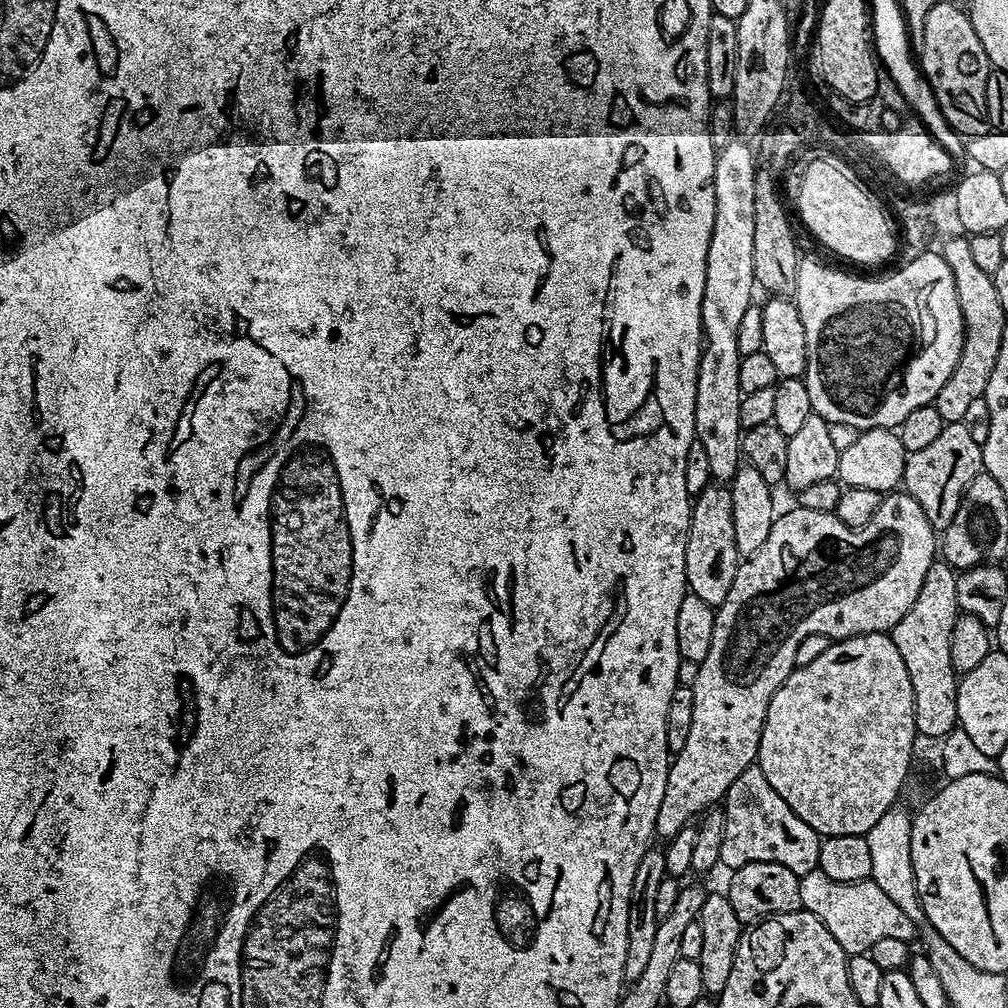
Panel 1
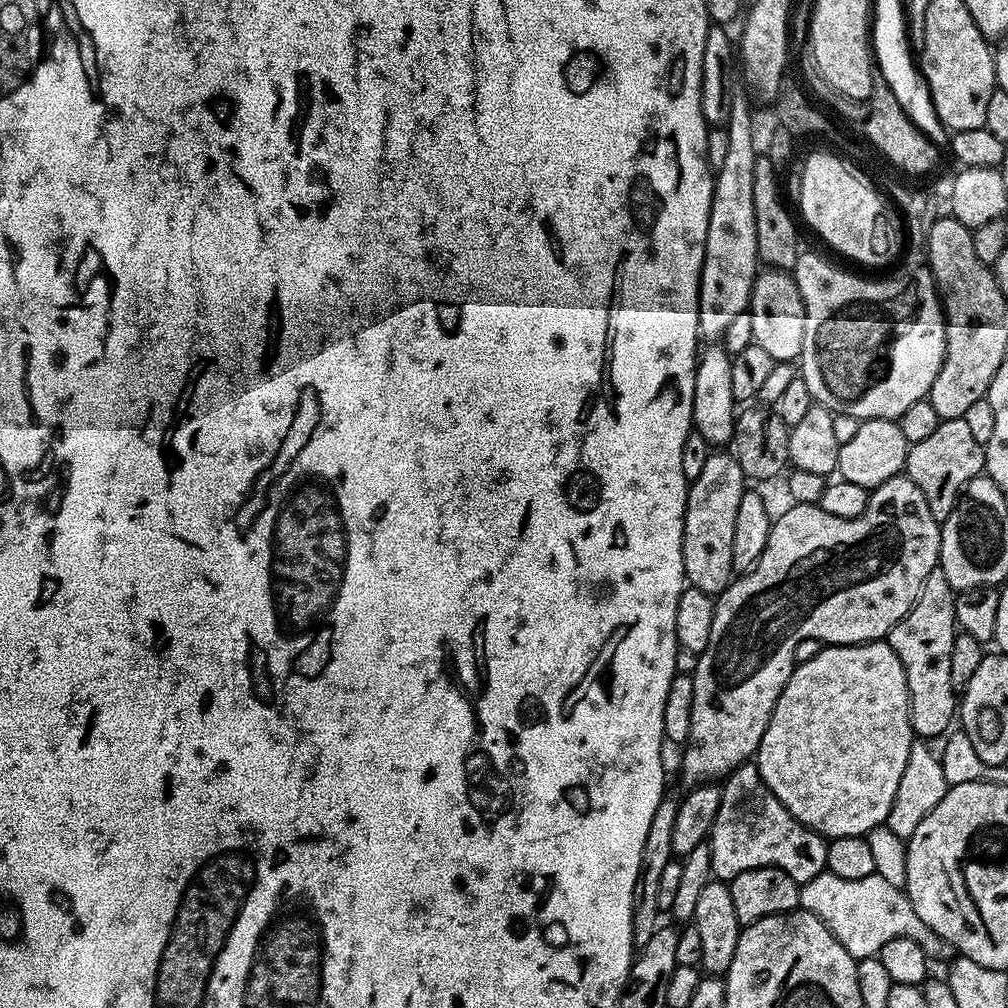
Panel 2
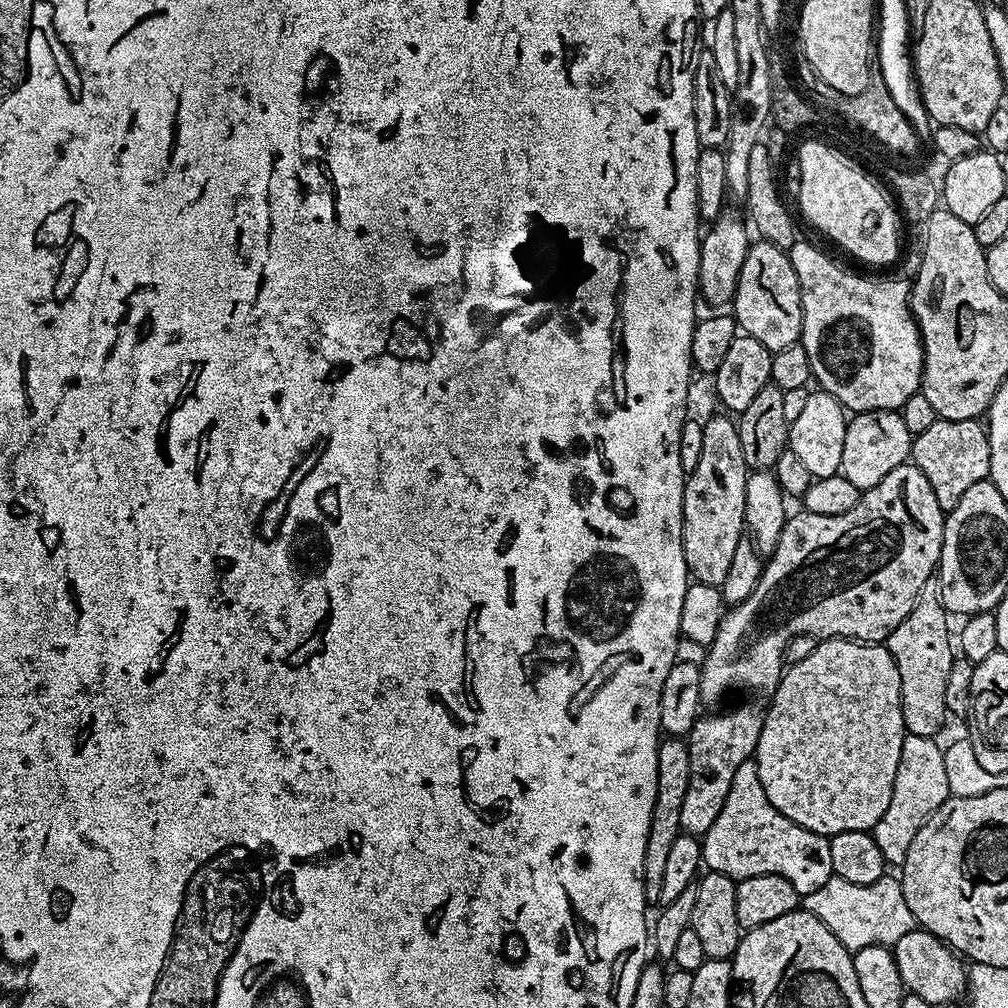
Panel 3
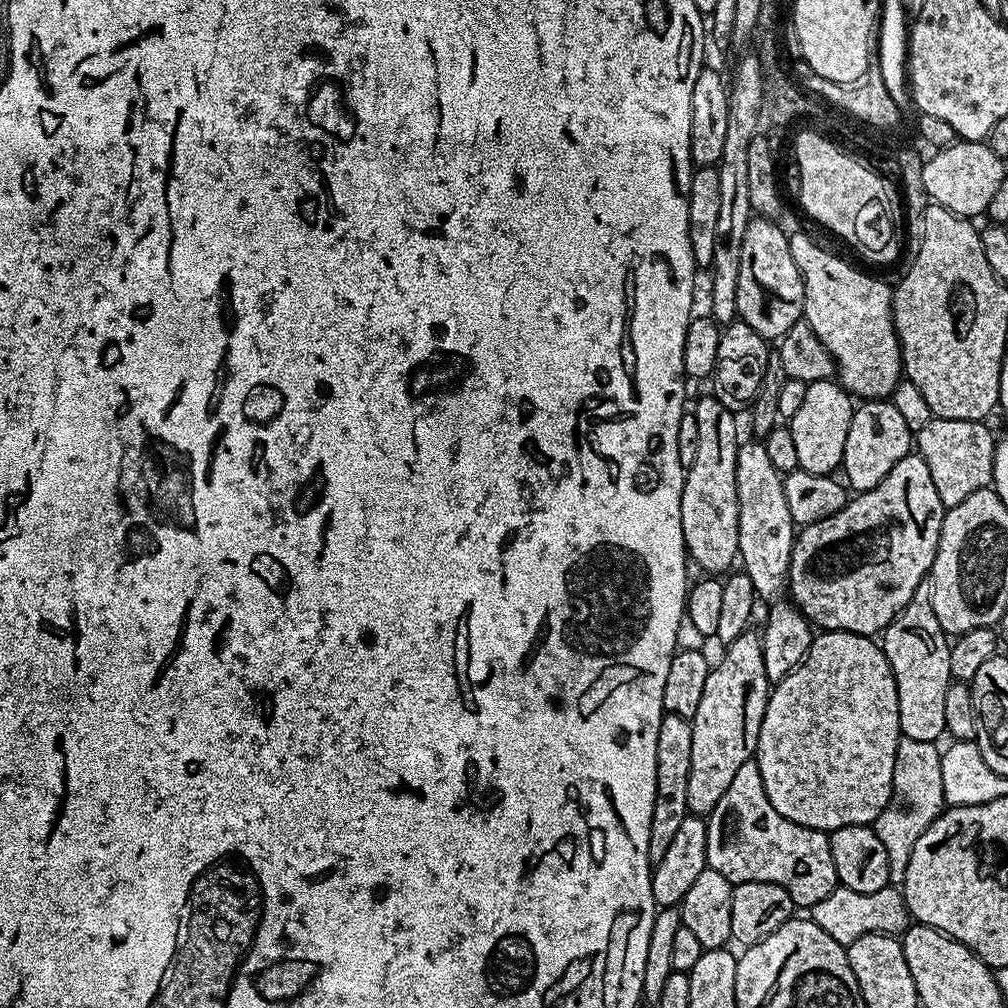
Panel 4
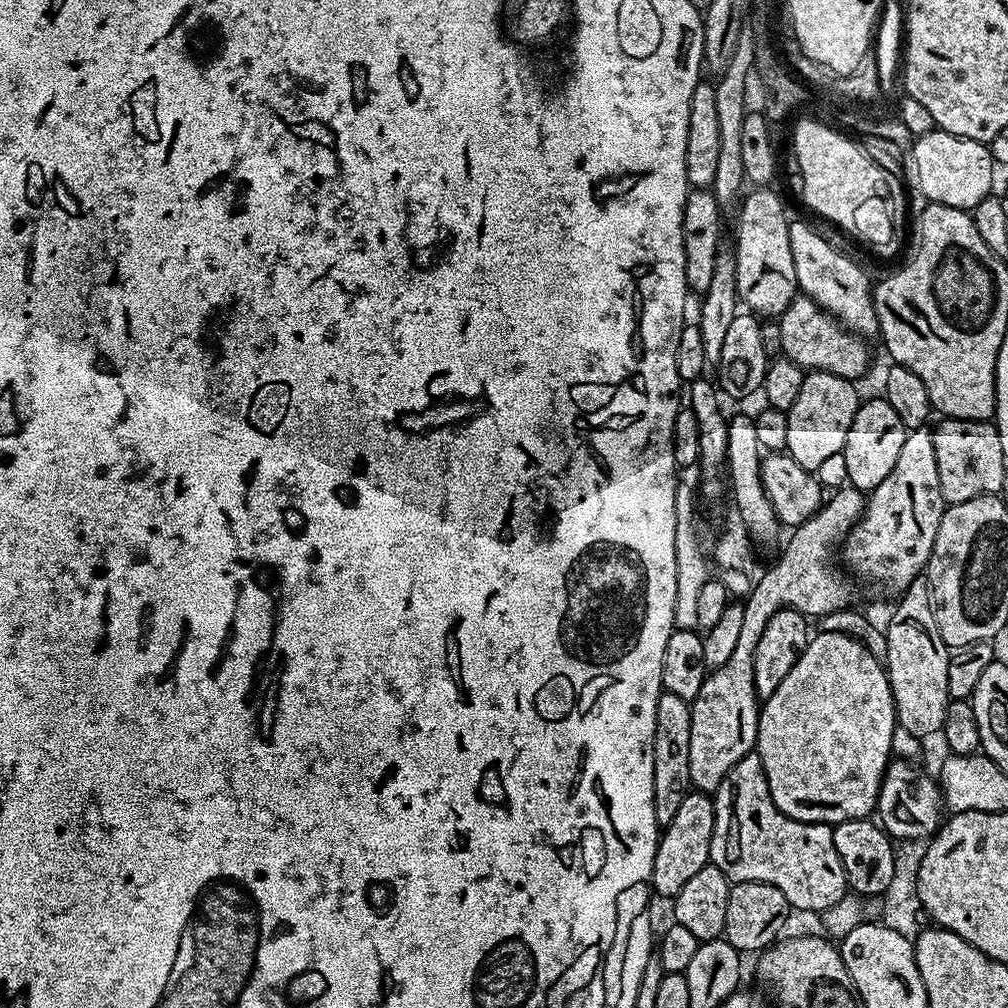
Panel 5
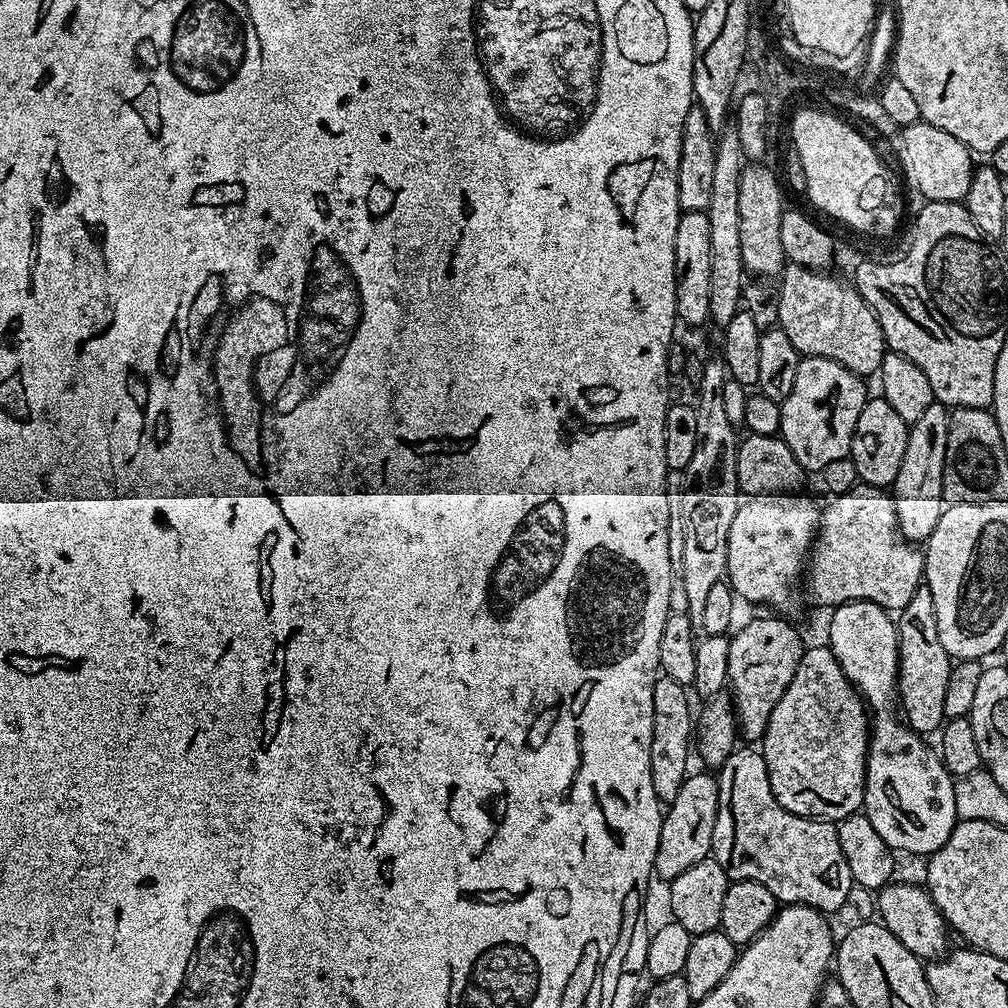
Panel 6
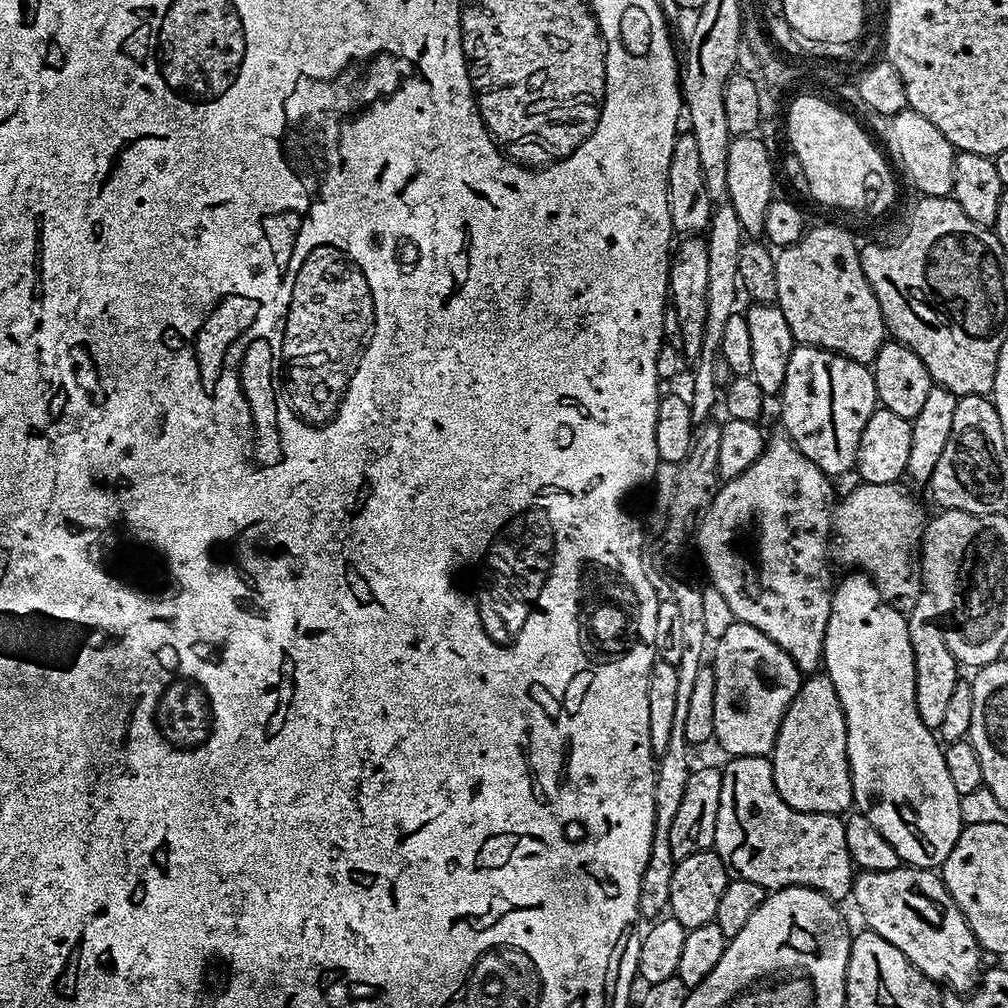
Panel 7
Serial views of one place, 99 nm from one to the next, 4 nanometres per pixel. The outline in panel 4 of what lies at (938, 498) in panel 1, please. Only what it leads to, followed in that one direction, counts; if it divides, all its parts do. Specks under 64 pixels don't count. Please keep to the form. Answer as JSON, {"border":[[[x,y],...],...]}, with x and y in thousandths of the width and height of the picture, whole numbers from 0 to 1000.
{"border":[[[927,415],[907,431],[907,444],[923,465],[927,474],[927,486],[935,494],[938,505],[958,498],[962,490],[984,480],[986,450],[989,438],[979,420],[970,417],[934,417]]]}

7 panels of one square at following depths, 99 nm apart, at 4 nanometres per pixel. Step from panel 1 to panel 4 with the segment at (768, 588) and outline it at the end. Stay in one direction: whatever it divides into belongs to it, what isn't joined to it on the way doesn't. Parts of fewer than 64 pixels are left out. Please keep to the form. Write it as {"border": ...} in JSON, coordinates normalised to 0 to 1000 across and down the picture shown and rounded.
{"border":[[[903,450],[899,454],[895,454],[895,458],[891,458],[891,462],[887,462],[887,466],[883,466],[883,470],[879,470],[879,474],[875,474],[875,478],[871,478],[871,482],[846,491],[842,495],[841,501],[835,506],[831,506],[831,510],[827,510],[823,514],[815,514],[815,518],[797,521],[789,529],[787,548],[782,565],[781,586],[784,588],[785,598],[793,603],[794,608],[813,625],[820,625],[822,627],[846,627],[852,631],[864,632],[876,628],[881,618],[901,600],[903,593],[907,593],[909,586],[914,583],[918,578],[919,572],[924,568],[925,559],[931,546],[938,507],[935,494],[931,494],[931,486],[927,486],[927,474],[923,474],[923,465],[919,462],[919,458],[912,450]]]}

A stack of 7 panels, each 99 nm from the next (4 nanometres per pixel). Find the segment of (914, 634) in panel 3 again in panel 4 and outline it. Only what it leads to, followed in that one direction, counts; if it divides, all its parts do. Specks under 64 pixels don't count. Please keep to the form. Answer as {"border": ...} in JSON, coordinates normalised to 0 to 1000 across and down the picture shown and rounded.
{"border":[[[914,581],[901,600],[881,618],[875,628],[875,642],[891,685],[894,731],[914,736],[932,735],[932,730],[938,729],[938,685],[945,678],[942,669],[942,631],[935,625],[927,609],[925,589],[920,582]]]}

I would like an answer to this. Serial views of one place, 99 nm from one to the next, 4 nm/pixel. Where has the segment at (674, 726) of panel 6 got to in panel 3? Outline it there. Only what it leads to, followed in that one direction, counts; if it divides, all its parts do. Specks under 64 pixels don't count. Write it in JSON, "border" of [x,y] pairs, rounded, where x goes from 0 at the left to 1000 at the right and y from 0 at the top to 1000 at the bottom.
{"border":[[[675,732],[656,733],[653,744],[653,776],[649,788],[649,804],[645,808],[645,823],[641,831],[641,847],[637,855],[640,894],[654,894],[661,850],[669,839],[669,831],[677,827],[675,811],[677,795],[681,793],[681,780],[685,780],[685,748],[682,737]]]}

